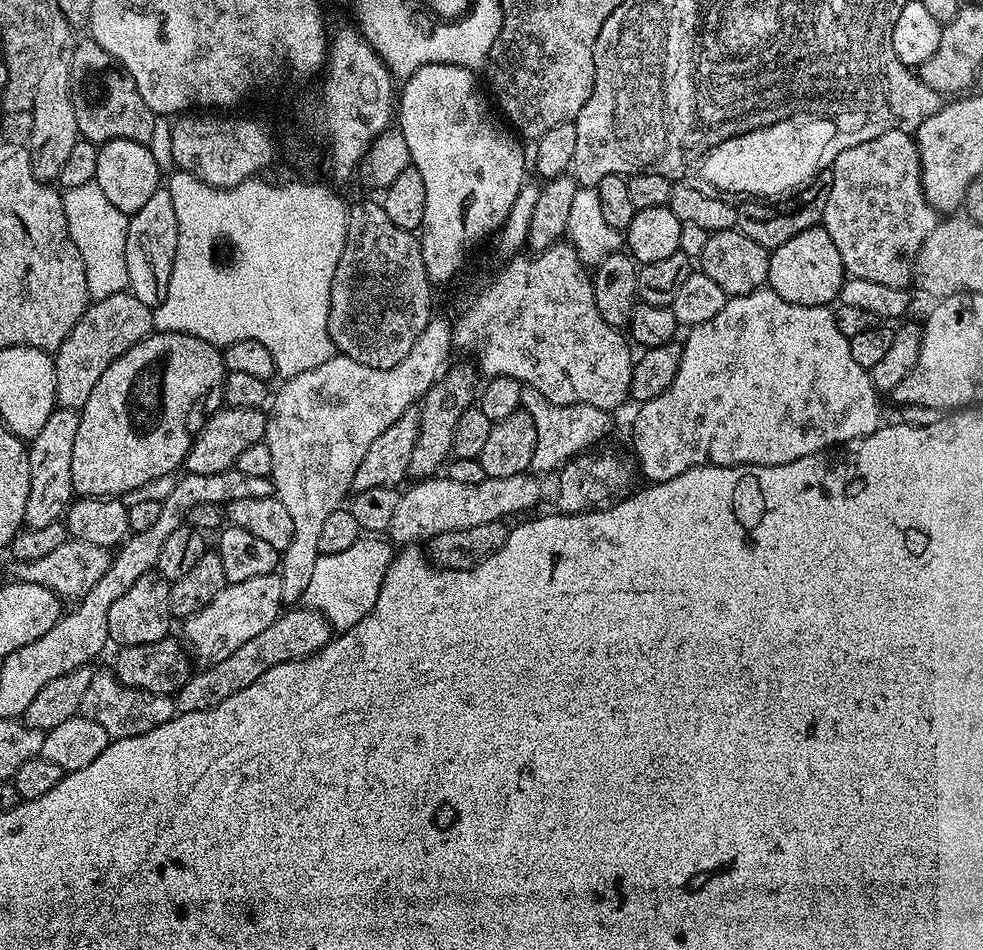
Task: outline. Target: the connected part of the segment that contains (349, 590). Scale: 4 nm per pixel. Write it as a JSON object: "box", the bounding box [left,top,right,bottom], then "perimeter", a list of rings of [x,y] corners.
{"box":[308,535,390,625],"perimeter":[[[357,535],[357,538],[341,554],[320,557],[314,568],[308,590],[313,603],[325,606],[333,617],[343,625],[353,624],[373,602],[374,588],[380,579],[382,564],[390,550],[384,536]]]}

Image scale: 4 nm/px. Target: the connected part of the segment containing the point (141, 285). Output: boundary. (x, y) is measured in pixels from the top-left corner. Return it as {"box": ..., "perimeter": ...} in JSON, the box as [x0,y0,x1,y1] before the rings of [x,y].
{"box":[126,187,178,309],"perimeter":[[[167,187],[157,188],[154,194],[142,206],[142,210],[131,213],[126,234],[126,274],[128,288],[147,308],[154,309],[166,298],[166,290],[170,286],[170,274],[174,266],[174,254],[178,250],[178,218],[174,218],[174,202],[170,199]]]}

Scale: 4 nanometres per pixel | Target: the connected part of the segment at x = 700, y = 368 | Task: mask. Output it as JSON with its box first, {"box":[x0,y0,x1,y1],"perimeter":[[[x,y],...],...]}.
{"box":[626,286,870,478],"perimeter":[[[761,286],[745,296],[734,296],[731,298],[721,299],[718,310],[714,310],[714,314],[710,314],[710,318],[705,318],[702,322],[698,322],[698,326],[687,329],[685,336],[688,337],[684,340],[684,348],[682,344],[682,351],[678,356],[676,373],[674,374],[672,381],[666,386],[666,390],[662,390],[653,396],[643,397],[643,399],[639,401],[640,405],[633,410],[632,417],[628,420],[628,436],[626,436],[627,443],[632,445],[633,451],[635,451],[639,456],[645,473],[651,474],[653,477],[659,478],[665,476],[666,474],[670,474],[674,470],[678,470],[687,464],[699,464],[701,462],[705,464],[777,464],[778,462],[786,462],[798,454],[809,452],[814,446],[818,446],[819,444],[831,444],[834,440],[841,440],[847,436],[853,436],[854,434],[858,434],[862,431],[862,429],[869,427],[870,408],[866,403],[866,393],[860,388],[860,382],[856,377],[854,365],[850,362],[846,362],[846,354],[842,354],[842,346],[840,345],[839,339],[826,326],[826,318],[820,308],[807,308],[806,306],[794,306],[793,304],[787,304],[778,298],[774,298],[774,294],[770,294],[767,288]]]}

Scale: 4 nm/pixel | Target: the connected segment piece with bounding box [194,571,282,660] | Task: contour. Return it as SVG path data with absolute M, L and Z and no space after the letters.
M279 571L262 574L262 578L254 578L250 582L230 584L225 587L224 593L202 614L200 620L194 624L194 629L211 659L217 660L226 654L238 650L238 646L246 646L246 642L254 642L266 626L280 615L282 602L282 578Z

